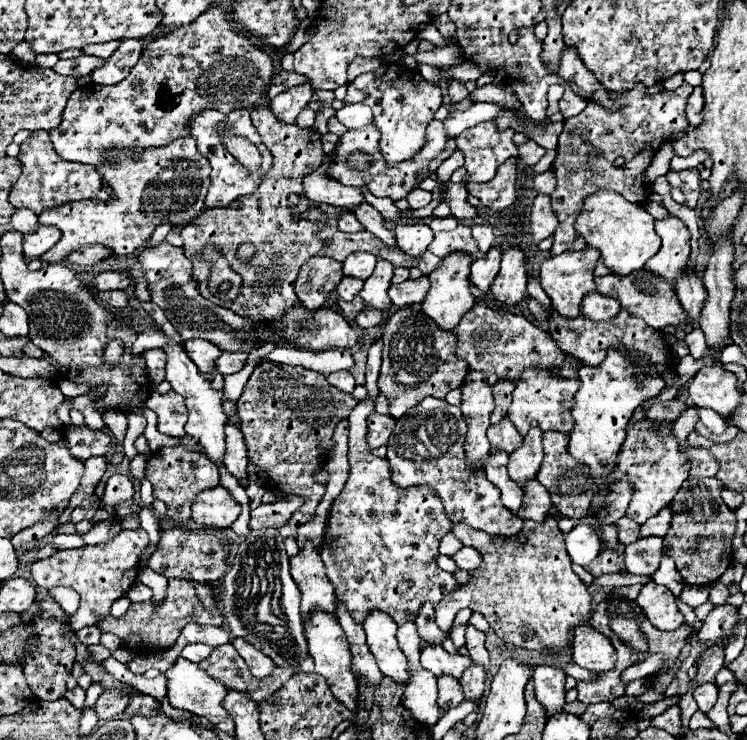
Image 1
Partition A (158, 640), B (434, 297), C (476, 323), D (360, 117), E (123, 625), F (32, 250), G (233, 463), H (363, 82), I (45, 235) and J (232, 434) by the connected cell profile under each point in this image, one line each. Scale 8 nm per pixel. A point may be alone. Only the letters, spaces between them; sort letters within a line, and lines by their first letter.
A E
B
C
D
F I
G J
H

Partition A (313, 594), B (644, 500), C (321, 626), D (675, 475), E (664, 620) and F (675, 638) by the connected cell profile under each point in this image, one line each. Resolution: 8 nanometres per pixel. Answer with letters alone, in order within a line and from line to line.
A
B D
C
E
F

